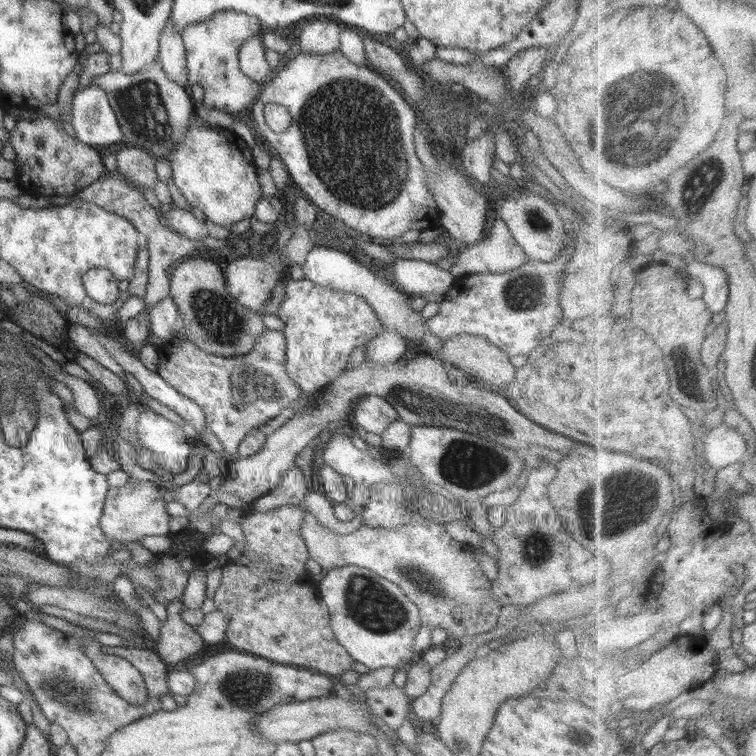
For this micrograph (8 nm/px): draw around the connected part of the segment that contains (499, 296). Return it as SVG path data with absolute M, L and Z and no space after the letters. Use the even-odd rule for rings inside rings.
M574 245L566 248L563 258L552 262L529 260L515 270L503 274L472 274L458 278L443 296L439 311L425 320L427 330L446 341L458 334L484 337L509 357L529 356L546 338L558 322L562 322L562 308L558 306L560 284L564 280L565 259L572 256Z

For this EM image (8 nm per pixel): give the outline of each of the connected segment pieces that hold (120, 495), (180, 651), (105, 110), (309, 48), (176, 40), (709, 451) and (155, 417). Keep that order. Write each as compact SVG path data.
M128 478L124 486L108 488L104 510L100 518L100 528L110 542L117 540L125 542L141 540L143 536L167 536L170 534L170 519L166 509L166 500L160 498L160 487L150 481Z
M183 598L167 605L168 618L160 628L160 641L153 644L153 650L162 661L171 664L182 662L202 650L205 641L195 628L181 618Z
M90 84L86 87L80 87L72 98L70 116L72 118L70 118L69 123L76 132L76 139L87 146L95 148L110 146L123 138L116 113L109 103L108 94L100 86Z
M317 19L300 30L300 46L304 53L326 55L340 48L340 31L337 22Z
M168 20L162 35L160 35L159 53L156 60L162 63L162 68L168 79L189 88L187 82L188 69L186 69L186 49L184 48L183 38L176 29L174 23Z
M725 423L709 433L701 449L702 460L706 460L710 471L722 470L736 462L744 463L751 452L746 436Z
M147 407L142 410L137 422L140 443L153 452L158 468L173 475L186 472L188 455L194 445L183 429Z

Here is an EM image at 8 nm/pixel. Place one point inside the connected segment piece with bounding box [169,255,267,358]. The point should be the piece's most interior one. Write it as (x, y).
(214, 322)

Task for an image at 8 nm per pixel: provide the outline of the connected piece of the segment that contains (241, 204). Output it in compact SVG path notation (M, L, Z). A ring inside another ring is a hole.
M194 113L190 121L191 128L186 132L185 140L168 159L172 165L172 178L192 207L200 209L208 220L231 231L232 224L253 217L256 202L264 197L251 147L235 132L200 124Z

